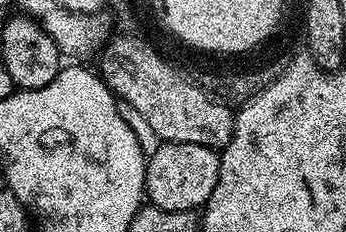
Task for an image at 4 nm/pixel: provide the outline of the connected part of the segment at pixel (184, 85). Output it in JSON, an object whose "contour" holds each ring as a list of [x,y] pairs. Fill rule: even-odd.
{"contour":[[[116,37],[99,53],[99,76],[113,96],[145,116],[162,142],[199,143],[208,149],[224,149],[233,137],[234,110],[212,101],[213,97],[202,86],[194,84],[172,65],[173,70],[143,38]]]}

